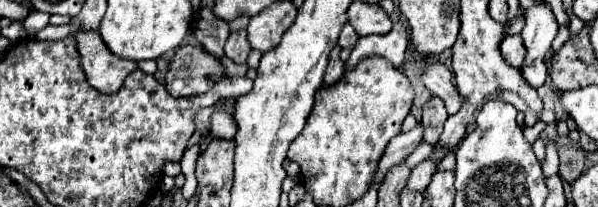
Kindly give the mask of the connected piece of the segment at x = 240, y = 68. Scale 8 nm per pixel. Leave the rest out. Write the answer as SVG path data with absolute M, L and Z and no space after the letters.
M220 59L220 63L224 65L224 75L226 77L244 77L246 75L246 71L248 71L248 65L236 65L234 61L230 61L230 59Z

